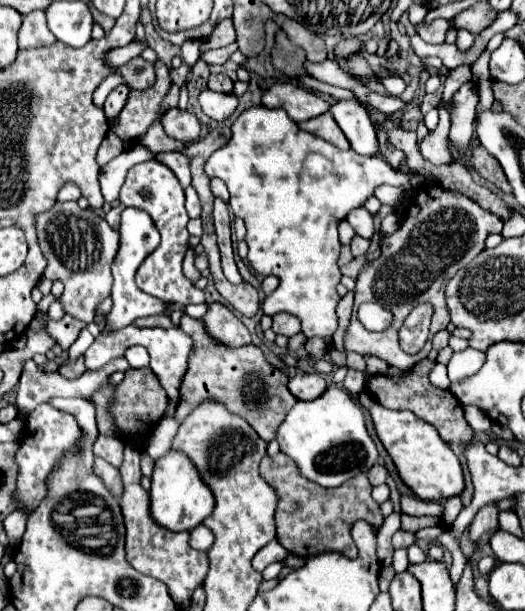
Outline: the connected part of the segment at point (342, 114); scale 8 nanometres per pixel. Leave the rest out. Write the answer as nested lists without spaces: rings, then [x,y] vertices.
[[[339,100],[331,106],[331,114],[357,154],[375,156],[379,152],[379,142],[371,118],[357,100]]]

